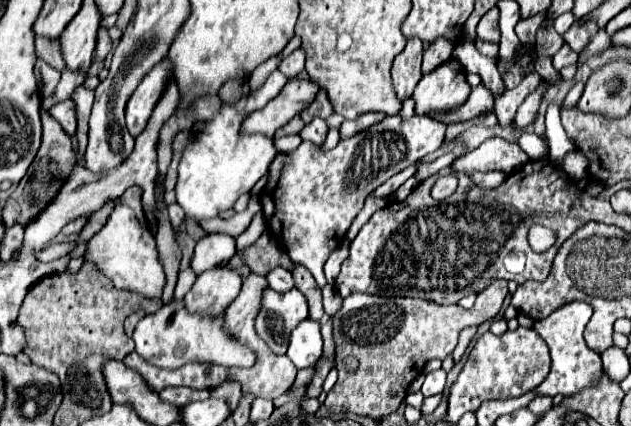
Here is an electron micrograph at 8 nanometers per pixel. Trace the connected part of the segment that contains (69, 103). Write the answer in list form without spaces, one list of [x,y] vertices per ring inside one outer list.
[[[65,99],[57,105],[53,105],[49,109],[49,113],[63,125],[63,129],[69,133],[69,135],[75,135],[75,129],[77,129],[77,117],[75,117],[75,103],[73,99]]]

